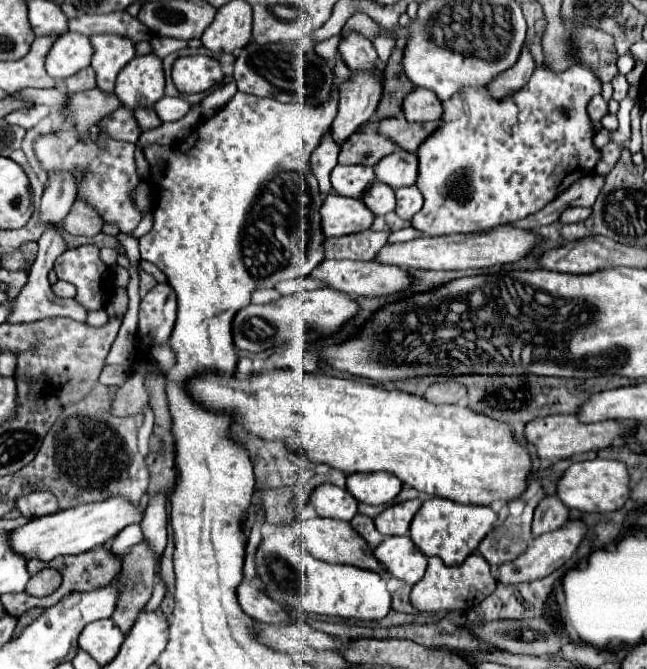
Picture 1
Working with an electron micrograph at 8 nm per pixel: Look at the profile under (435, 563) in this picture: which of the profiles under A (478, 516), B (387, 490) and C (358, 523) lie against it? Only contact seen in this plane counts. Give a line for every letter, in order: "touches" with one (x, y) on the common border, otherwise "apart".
A: touches (448, 564)
B: apart
C: apart

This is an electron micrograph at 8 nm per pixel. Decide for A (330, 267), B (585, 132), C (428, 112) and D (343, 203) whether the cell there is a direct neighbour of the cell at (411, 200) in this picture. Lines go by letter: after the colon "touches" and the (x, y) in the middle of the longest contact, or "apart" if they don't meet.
A: apart
B: touches (422, 201)
C: apart
D: apart

